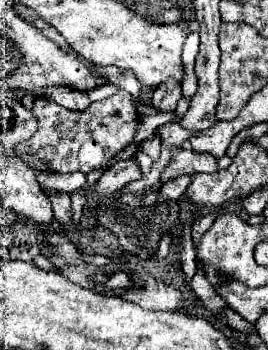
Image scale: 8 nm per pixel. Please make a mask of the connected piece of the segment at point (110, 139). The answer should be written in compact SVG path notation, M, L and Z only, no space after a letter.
M120 90L110 98L92 102L86 110L68 110L54 100L36 98L32 104L32 114L38 120L38 130L26 142L16 146L18 154L34 154L44 158L52 172L92 172L106 168L120 152L124 152L136 136L140 118L130 100L130 94Z

